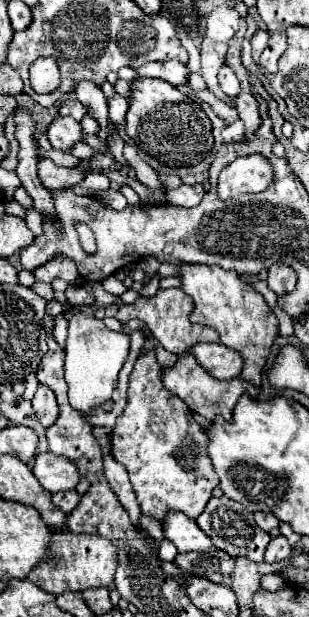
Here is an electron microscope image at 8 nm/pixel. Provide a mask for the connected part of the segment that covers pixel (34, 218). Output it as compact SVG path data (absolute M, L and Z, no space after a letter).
M34 206L26 208L26 218L24 220L26 220L26 226L32 230L33 234L36 234L36 236L42 234L42 216Z

